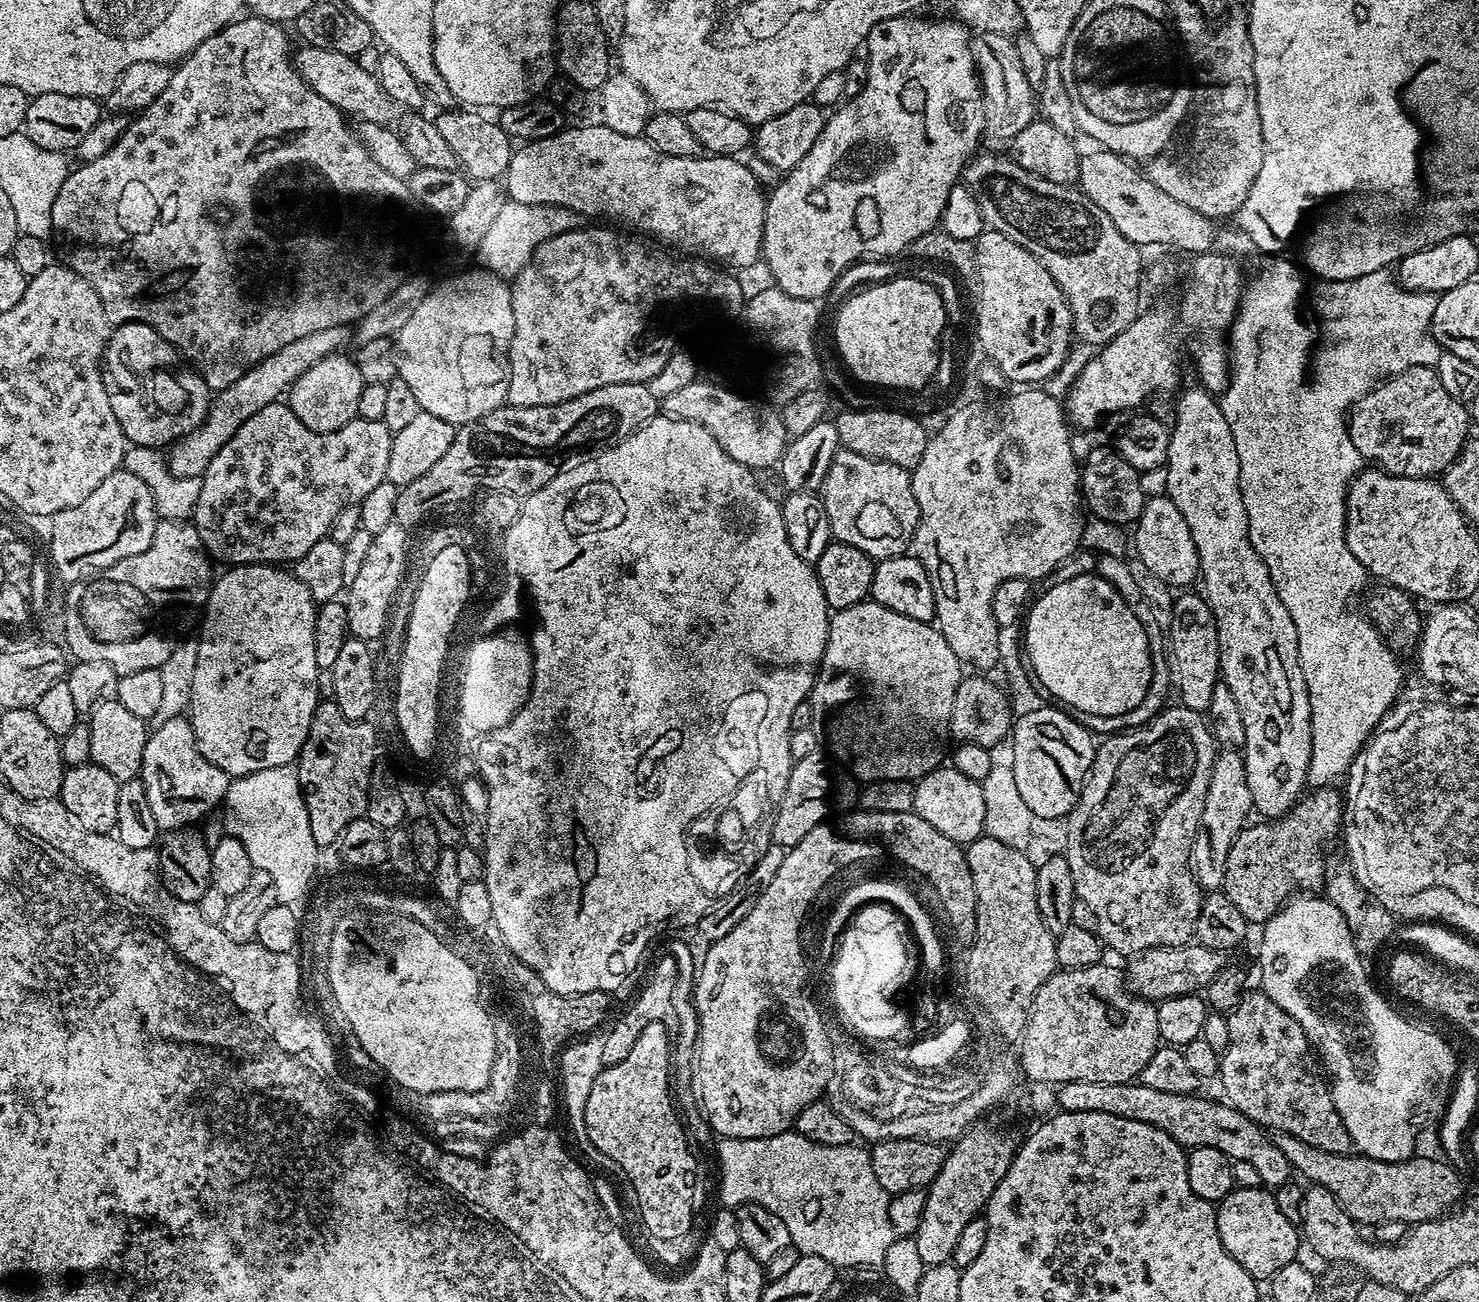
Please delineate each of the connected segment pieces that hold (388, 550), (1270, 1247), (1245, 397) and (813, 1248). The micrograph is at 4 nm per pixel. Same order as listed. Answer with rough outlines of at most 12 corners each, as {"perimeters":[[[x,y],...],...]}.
{"perimeters":[[[406,530],[372,536],[346,588],[348,630],[385,635],[402,588]],[[1236,1188],[1216,1208],[1222,1246],[1260,1282],[1302,1236],[1271,1191]],[[1391,271],[1251,277],[1219,397],[1248,537],[1298,630],[1307,787],[1400,664],[1356,595],[1352,405],[1410,366]],[[789,1130],[721,1139],[720,1196],[762,1202],[797,1248],[884,1263],[869,1149]]]}

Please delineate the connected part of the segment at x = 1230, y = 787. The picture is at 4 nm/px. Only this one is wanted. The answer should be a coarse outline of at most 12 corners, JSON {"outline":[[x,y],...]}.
{"outline":[[1217,751],[1188,863],[1205,893],[1228,878],[1253,815],[1243,751]]}

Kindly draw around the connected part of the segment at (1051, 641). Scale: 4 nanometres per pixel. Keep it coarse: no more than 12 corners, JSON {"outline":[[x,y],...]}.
{"outline":[[1100,575],[1035,597],[1034,674],[1111,718],[1142,702],[1146,631]]}

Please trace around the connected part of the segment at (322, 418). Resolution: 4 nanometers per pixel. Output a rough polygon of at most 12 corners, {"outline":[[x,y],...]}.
{"outline":[[327,356],[288,389],[302,426],[357,419],[365,383],[355,359]]}

